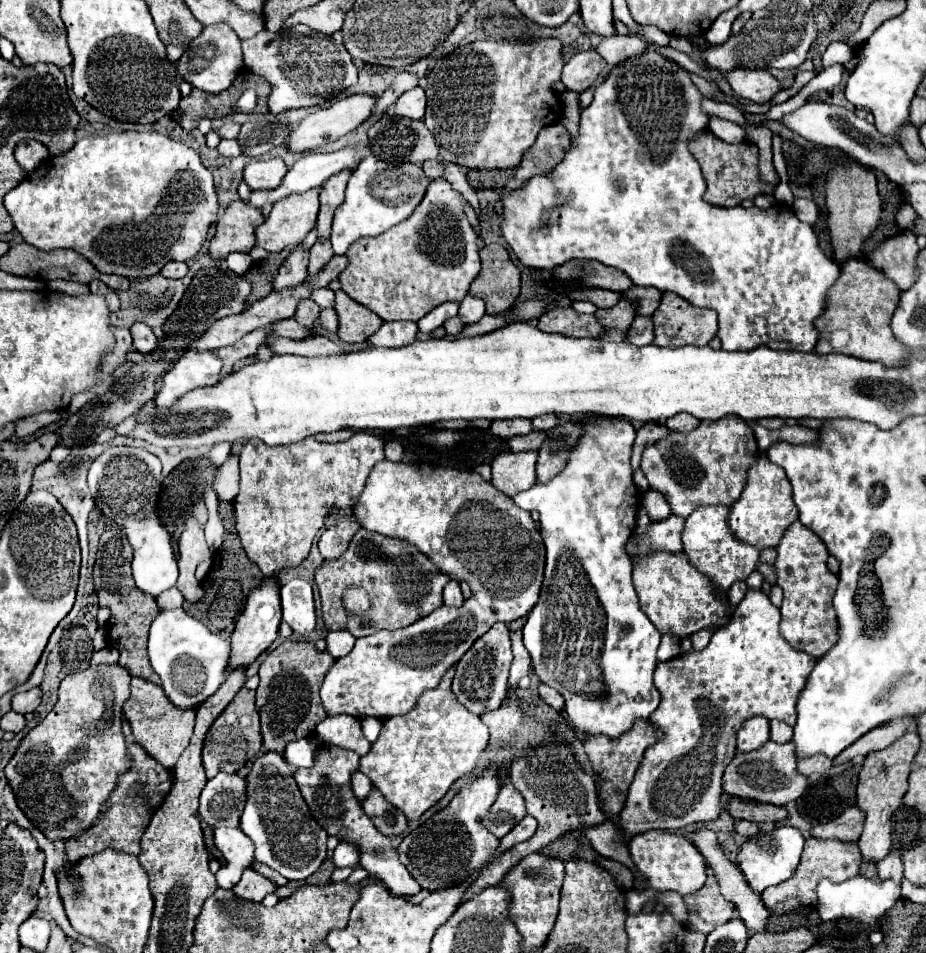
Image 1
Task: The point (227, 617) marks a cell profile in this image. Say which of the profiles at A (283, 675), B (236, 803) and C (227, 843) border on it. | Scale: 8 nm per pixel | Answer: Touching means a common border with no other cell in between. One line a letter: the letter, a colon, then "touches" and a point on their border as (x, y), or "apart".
A: apart
B: apart
C: apart

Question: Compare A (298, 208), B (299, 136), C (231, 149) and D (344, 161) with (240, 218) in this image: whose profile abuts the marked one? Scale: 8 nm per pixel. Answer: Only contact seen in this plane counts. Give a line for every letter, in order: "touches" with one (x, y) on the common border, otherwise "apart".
A: touches (255, 230)
B: apart
C: apart
D: touches (252, 205)

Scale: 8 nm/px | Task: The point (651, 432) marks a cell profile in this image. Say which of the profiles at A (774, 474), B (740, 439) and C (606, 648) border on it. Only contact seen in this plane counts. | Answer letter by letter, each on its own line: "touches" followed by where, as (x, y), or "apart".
A: apart
B: touches (650, 445)
C: touches (632, 450)

